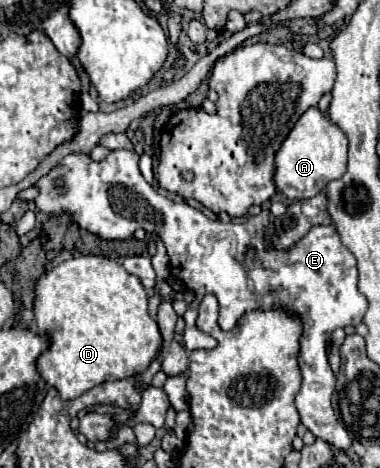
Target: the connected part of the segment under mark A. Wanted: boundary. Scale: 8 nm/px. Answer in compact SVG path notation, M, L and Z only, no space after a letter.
M310 107L294 125L286 141L282 143L280 151L276 153L276 187L292 201L314 197L326 189L328 181L340 179L346 173L346 151L348 141L346 135L336 127L328 113L320 111L318 107Z

